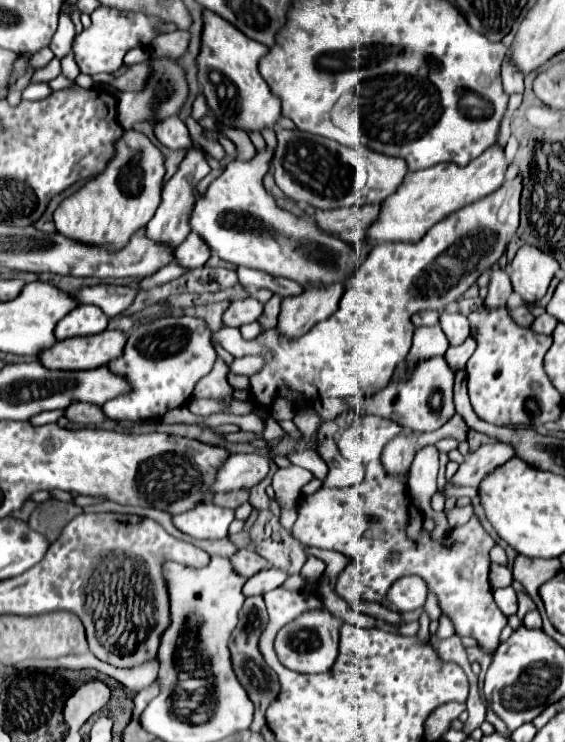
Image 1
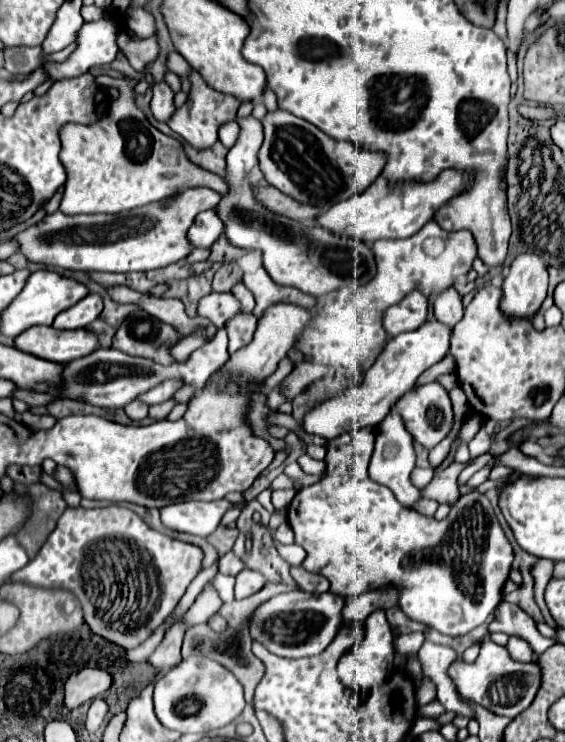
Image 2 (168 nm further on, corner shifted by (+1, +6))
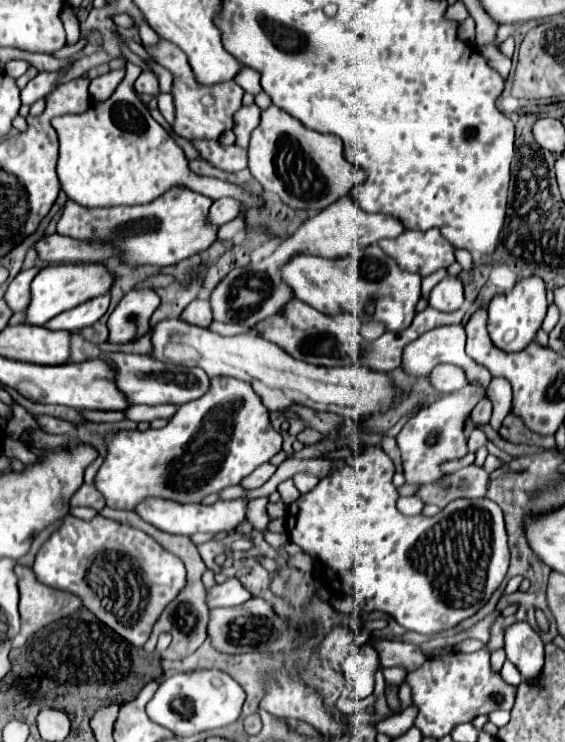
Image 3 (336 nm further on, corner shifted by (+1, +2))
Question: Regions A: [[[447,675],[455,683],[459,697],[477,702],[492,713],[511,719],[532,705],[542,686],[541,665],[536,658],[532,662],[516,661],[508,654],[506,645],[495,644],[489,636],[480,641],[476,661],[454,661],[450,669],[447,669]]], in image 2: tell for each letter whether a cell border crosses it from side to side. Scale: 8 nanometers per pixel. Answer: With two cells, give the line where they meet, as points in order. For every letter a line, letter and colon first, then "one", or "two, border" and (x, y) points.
A: one

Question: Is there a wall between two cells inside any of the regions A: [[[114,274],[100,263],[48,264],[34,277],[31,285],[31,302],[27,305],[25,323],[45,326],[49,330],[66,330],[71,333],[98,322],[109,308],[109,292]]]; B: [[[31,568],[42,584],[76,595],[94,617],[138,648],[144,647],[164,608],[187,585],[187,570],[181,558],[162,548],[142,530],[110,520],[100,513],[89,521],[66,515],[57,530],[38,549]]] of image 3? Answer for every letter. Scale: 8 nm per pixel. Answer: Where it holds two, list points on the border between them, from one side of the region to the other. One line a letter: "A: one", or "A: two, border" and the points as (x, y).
A: two, border (108, 294), (86, 299), (57, 313), (45, 325)
B: one

